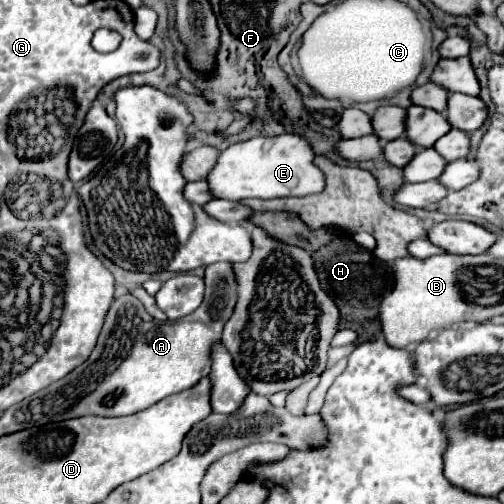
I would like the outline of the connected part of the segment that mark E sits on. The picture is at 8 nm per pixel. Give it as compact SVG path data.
M292 133L278 137L254 137L234 143L220 151L216 165L206 177L208 191L214 199L240 201L248 197L274 199L274 197L302 197L324 189L324 175L312 165L314 153L308 143Z

